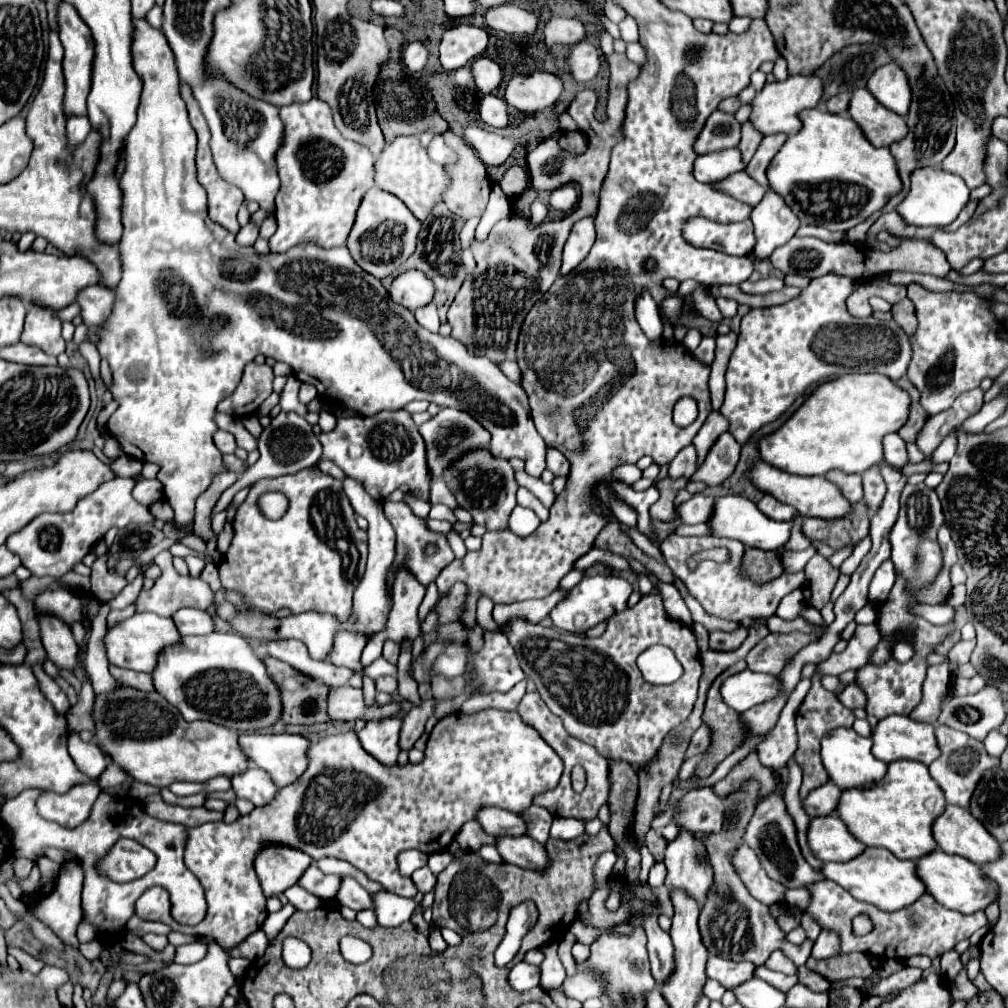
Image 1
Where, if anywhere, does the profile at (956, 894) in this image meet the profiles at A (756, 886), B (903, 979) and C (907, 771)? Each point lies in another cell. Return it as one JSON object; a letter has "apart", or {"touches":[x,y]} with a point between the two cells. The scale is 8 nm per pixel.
{"A":"apart","B":"apart","C":{"touches":[926,853]}}

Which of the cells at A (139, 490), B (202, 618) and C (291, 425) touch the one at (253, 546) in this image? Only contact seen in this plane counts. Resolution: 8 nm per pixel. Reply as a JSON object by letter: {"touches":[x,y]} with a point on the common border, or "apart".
{"A":"apart","B":"apart","C":{"touches":[283,474]}}

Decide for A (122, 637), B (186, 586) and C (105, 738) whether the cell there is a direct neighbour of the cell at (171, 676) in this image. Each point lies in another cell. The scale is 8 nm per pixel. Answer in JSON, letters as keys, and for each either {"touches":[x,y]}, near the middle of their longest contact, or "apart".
{"A":{"touches":[161,650]},"B":"apart","C":{"touches":[194,720]}}

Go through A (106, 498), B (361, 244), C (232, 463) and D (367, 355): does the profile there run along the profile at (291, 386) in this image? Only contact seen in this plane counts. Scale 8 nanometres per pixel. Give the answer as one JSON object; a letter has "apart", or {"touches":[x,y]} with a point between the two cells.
{"A":"apart","B":"apart","C":"apart","D":{"touches":[296,377]}}

